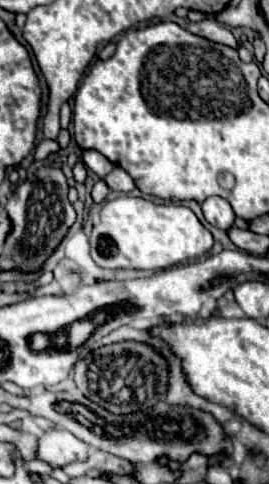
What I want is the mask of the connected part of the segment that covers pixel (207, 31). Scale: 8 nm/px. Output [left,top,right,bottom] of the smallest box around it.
[185,19,237,49]

